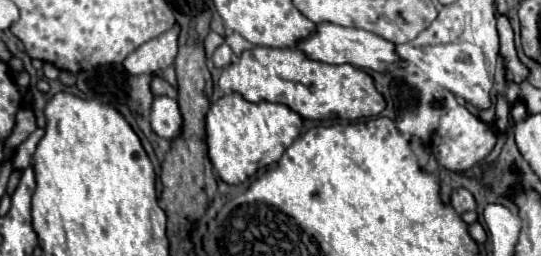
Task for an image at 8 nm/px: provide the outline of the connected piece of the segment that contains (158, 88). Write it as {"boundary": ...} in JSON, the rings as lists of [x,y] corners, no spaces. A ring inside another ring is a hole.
{"boundary":[[[153,77],[153,81],[151,81],[151,91],[153,91],[153,95],[167,95],[167,97],[171,97],[171,99],[177,99],[177,89],[175,87],[171,87],[165,79],[161,79],[161,77]]]}

